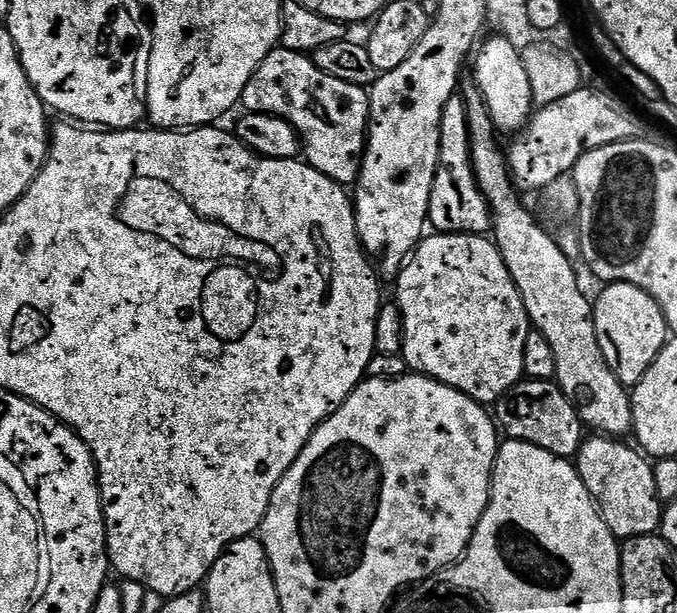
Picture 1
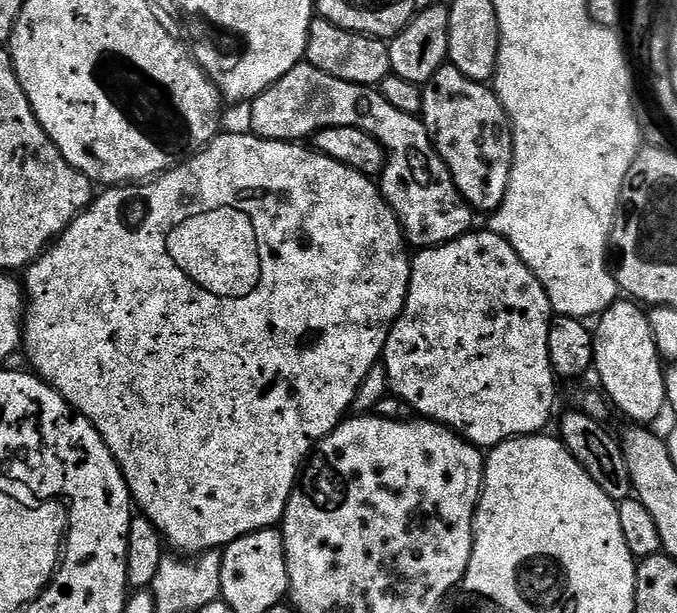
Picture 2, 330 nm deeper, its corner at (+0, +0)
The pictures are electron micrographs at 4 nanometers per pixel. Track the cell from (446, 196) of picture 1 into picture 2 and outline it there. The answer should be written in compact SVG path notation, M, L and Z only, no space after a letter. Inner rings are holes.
M451 62L445 63L422 88L424 94L424 111L422 119L424 129L432 137L436 152L446 162L450 174L454 178L454 186L458 186L460 196L472 207L473 213L491 214L502 206L502 198L506 198L506 186L510 182L512 169L512 125L508 122L506 110L500 104L495 91L487 83L479 80L468 80Z

